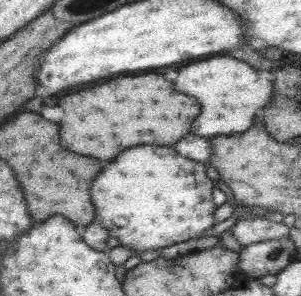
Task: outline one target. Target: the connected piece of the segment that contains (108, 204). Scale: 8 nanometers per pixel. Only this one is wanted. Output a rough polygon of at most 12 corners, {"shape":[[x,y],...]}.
{"shape":[[136,146],[94,182],[98,218],[135,254],[217,223],[204,165]]}

